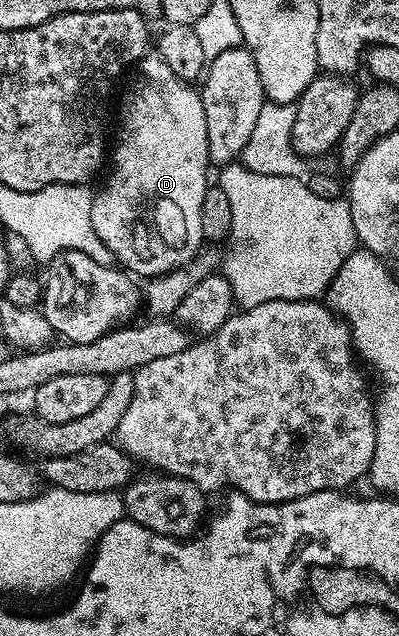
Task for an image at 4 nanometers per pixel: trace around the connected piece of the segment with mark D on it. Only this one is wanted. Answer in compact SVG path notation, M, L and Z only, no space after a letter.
M148 53L137 64L138 80L122 115L118 144L114 147L114 168L99 191L93 192L92 229L104 241L111 256L131 276L166 275L194 258L204 246L200 229L200 205L208 186L206 167L211 166L208 153L208 121L204 121L204 105L197 86L173 72L165 58Z

